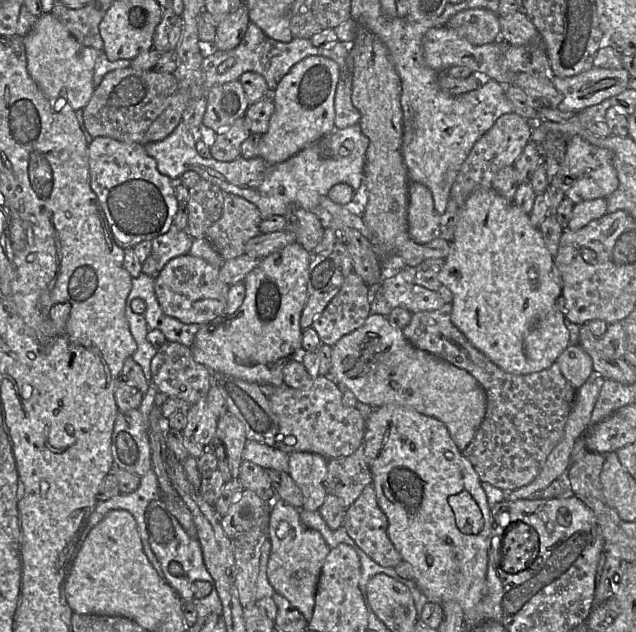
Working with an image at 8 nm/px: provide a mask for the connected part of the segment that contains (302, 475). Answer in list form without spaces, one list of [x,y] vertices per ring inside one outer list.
[[[293,452],[289,454],[288,474],[303,493],[304,510],[318,511],[325,501],[328,494],[325,486],[328,460],[316,453]]]

